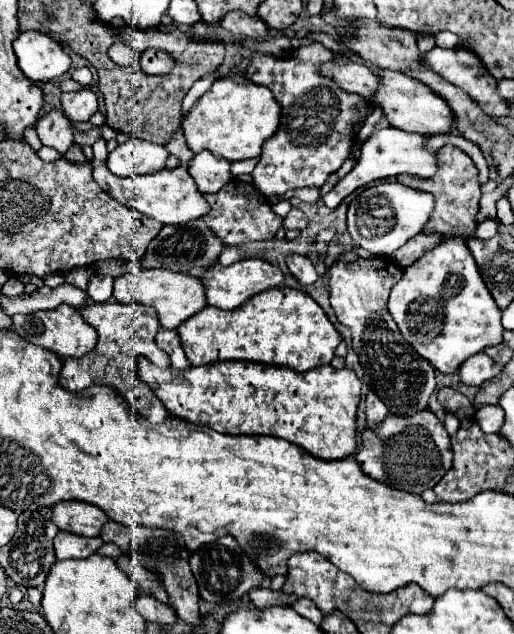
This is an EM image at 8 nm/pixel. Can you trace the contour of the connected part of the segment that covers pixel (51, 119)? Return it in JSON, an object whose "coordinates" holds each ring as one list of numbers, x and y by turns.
{"coordinates":[[50,111,48,115,40,117,36,123,36,133,42,145,54,147,60,153,66,153,74,143,70,121,62,111]]}

